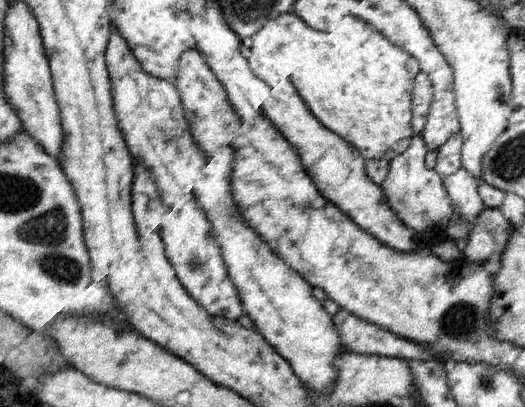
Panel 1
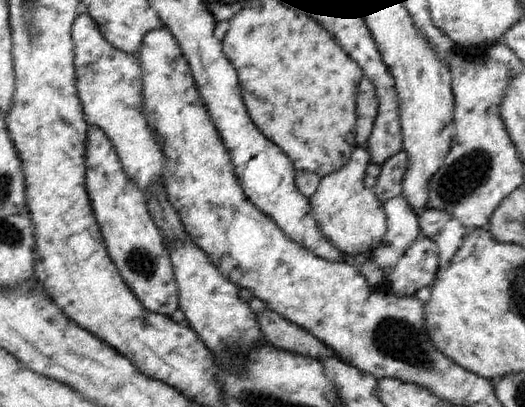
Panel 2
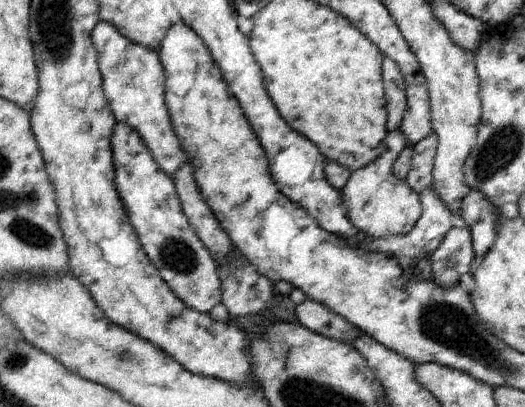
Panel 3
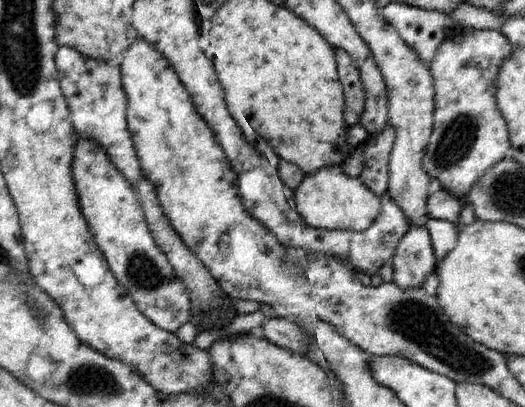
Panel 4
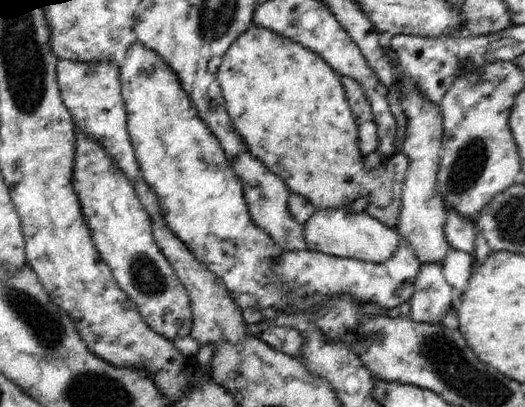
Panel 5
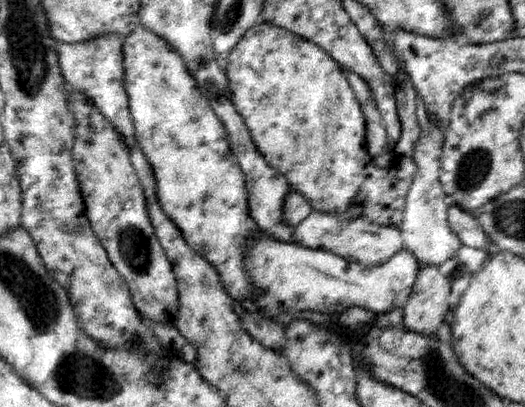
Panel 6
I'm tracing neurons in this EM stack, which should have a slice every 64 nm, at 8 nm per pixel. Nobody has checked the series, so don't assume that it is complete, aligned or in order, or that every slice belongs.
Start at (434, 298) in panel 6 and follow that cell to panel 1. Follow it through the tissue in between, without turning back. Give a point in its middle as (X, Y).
(489, 236)

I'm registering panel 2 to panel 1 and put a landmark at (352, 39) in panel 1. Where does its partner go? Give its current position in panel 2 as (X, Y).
(306, 38)

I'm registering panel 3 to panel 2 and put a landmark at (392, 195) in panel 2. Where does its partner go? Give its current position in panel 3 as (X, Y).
(425, 179)

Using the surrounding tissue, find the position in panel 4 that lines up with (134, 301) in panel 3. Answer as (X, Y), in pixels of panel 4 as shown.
(102, 324)

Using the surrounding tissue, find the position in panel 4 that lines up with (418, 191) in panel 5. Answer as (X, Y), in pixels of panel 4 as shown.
(406, 161)

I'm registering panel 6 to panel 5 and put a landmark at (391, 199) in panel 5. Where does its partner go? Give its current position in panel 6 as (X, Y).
(393, 200)

